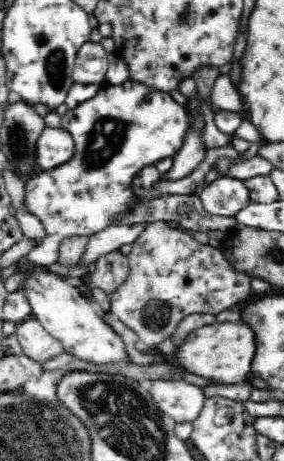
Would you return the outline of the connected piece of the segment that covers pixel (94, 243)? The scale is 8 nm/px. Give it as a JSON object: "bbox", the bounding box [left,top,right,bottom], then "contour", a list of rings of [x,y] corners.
{"bbox":[80,223,146,272],"contour":[[[146,223],[106,226],[102,231],[89,237],[80,264],[86,266],[89,272],[93,271],[94,263],[99,257],[118,250],[122,245],[132,244],[144,229],[144,225]]]}

